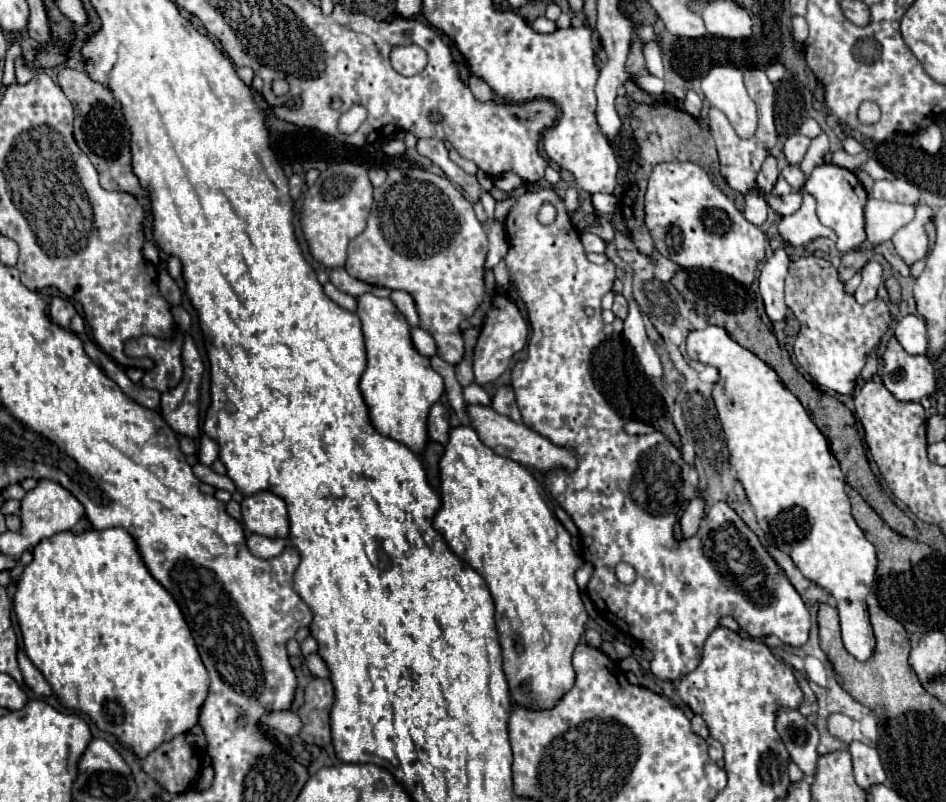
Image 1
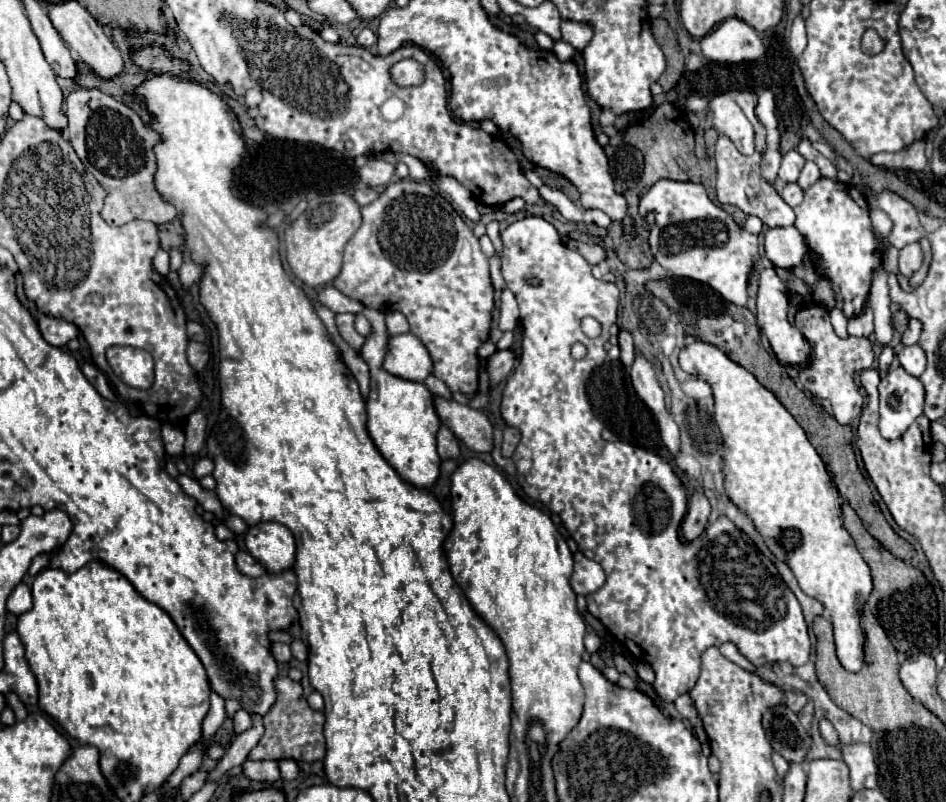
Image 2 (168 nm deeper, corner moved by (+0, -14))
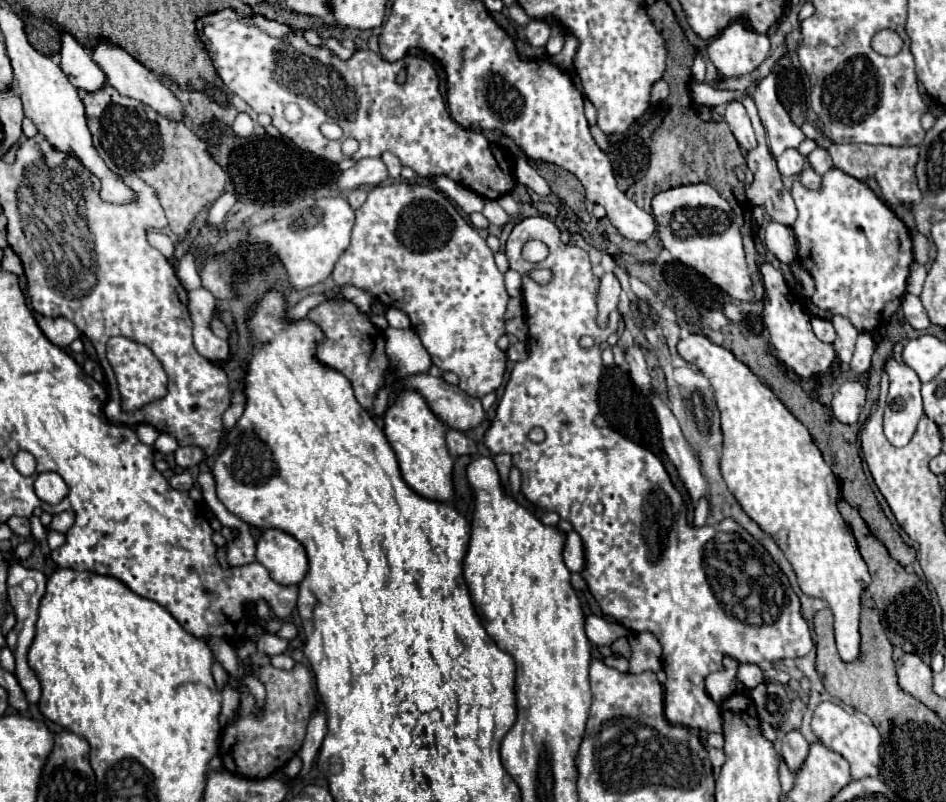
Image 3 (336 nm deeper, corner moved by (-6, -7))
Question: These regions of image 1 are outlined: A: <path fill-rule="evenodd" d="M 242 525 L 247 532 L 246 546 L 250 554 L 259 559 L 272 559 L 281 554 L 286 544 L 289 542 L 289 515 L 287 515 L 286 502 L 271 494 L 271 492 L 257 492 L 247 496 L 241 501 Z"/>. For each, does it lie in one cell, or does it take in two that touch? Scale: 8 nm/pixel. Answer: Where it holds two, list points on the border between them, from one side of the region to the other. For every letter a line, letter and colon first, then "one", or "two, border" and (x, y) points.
A: two, border (247, 534), (251, 532), (267, 537), (287, 539)

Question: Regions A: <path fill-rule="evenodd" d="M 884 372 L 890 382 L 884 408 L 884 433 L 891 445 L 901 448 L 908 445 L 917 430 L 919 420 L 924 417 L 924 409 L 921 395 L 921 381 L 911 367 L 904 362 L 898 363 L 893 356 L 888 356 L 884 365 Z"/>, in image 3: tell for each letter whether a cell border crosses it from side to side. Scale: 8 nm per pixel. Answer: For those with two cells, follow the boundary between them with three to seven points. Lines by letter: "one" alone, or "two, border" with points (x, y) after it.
A: one

